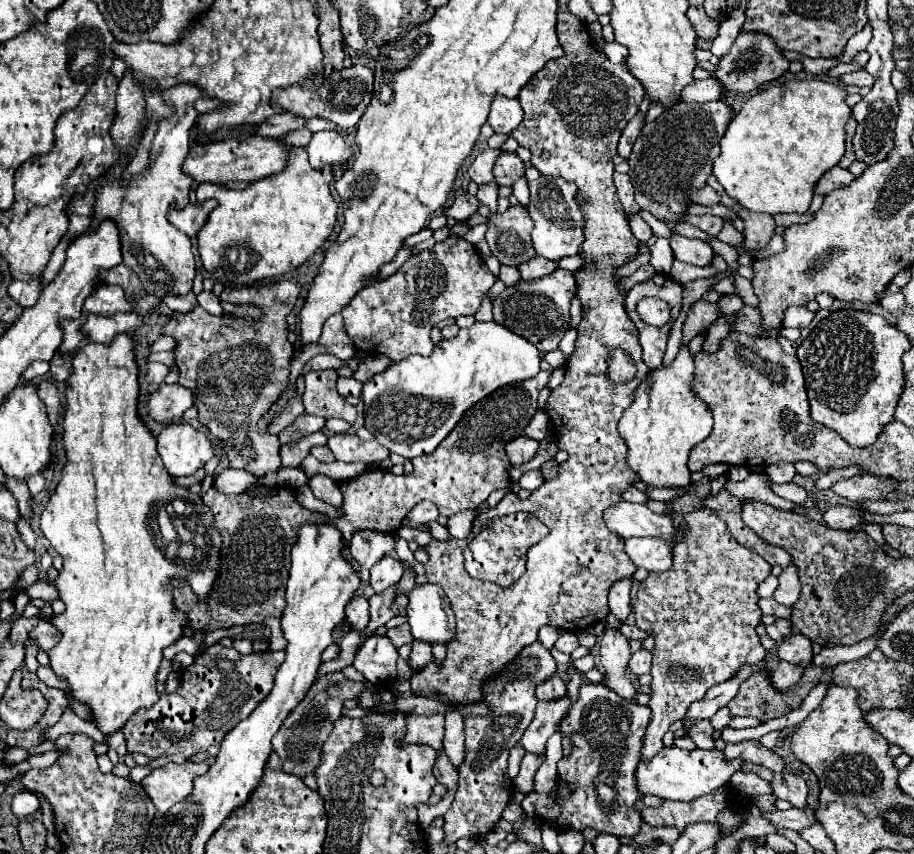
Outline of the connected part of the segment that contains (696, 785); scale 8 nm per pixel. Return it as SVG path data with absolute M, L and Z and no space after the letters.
M664 747L652 761L640 761L636 767L636 787L640 795L656 795L660 799L672 801L692 801L696 797L708 795L730 781L730 777L740 769L742 759L726 761L724 753L718 749L694 749L684 751L678 747Z

